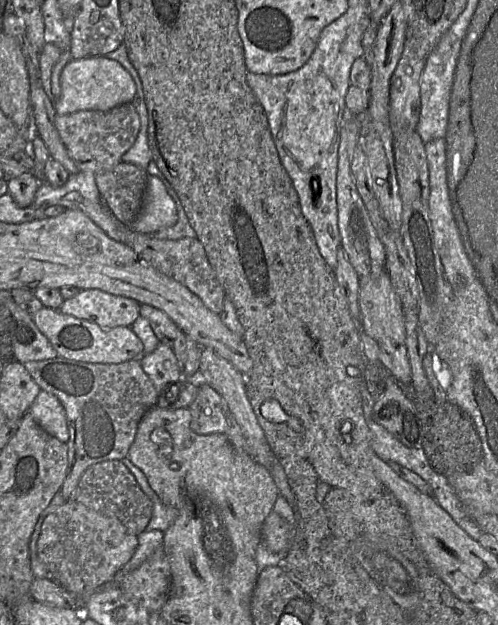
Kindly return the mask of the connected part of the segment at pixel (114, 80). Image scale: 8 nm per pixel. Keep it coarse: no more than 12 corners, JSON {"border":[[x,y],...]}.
{"border":[[105,56],[71,60],[58,115],[131,103],[136,85]]}

